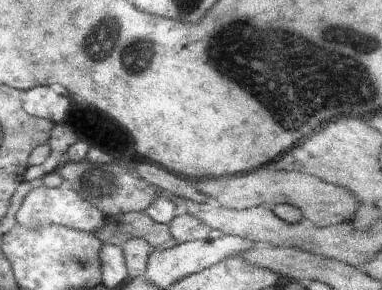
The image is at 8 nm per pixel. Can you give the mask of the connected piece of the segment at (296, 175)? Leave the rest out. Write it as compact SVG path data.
M259 167L251 175L245 173L245 175L233 175L233 177L229 175L229 177L217 177L217 179L215 177L203 179L199 183L199 191L203 195L217 199L225 207L233 207L234 210L244 210L255 205L290 203L301 209L303 215L309 221L313 221L317 227L327 227L327 225L335 225L339 221L347 221L355 213L355 208L358 208L358 202L347 189L341 189L337 185L327 185L325 181L311 177L300 170L277 171L277 169L269 169L269 167Z

